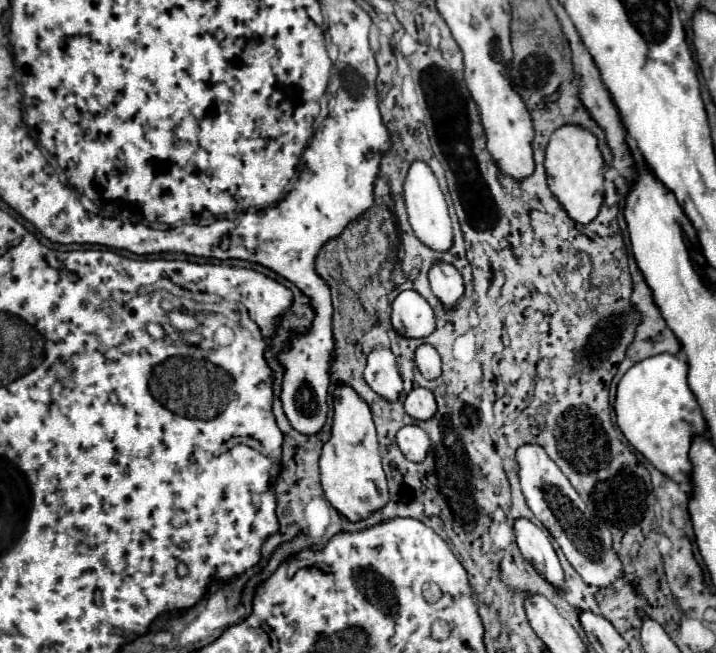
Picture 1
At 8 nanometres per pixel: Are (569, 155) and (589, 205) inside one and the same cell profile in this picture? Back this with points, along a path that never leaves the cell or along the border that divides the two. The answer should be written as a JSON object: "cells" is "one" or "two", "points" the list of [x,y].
{"cells":"one","points":[[579,181]]}

